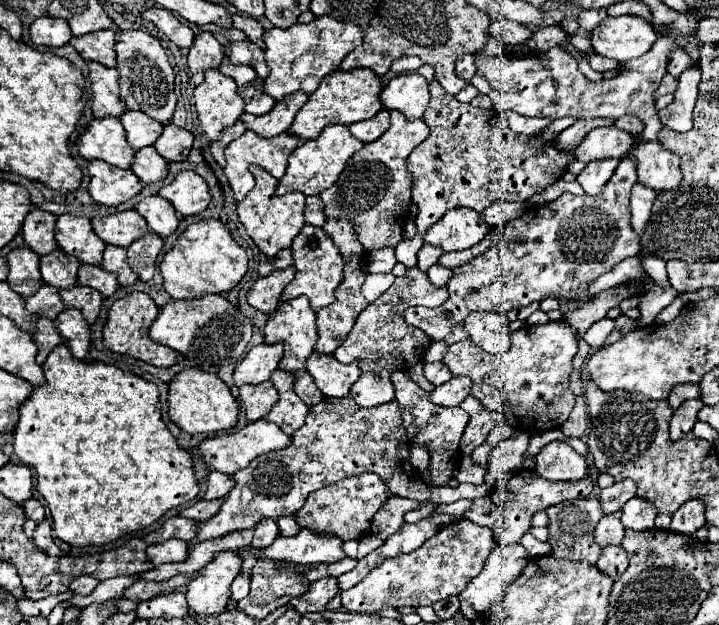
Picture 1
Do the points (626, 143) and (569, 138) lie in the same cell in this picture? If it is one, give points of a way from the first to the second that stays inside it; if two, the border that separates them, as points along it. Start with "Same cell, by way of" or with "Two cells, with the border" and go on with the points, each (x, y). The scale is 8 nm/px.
Two cells, with the border (572, 151), (582, 143), (584, 137), (590, 131), (597, 128), (614, 126)

